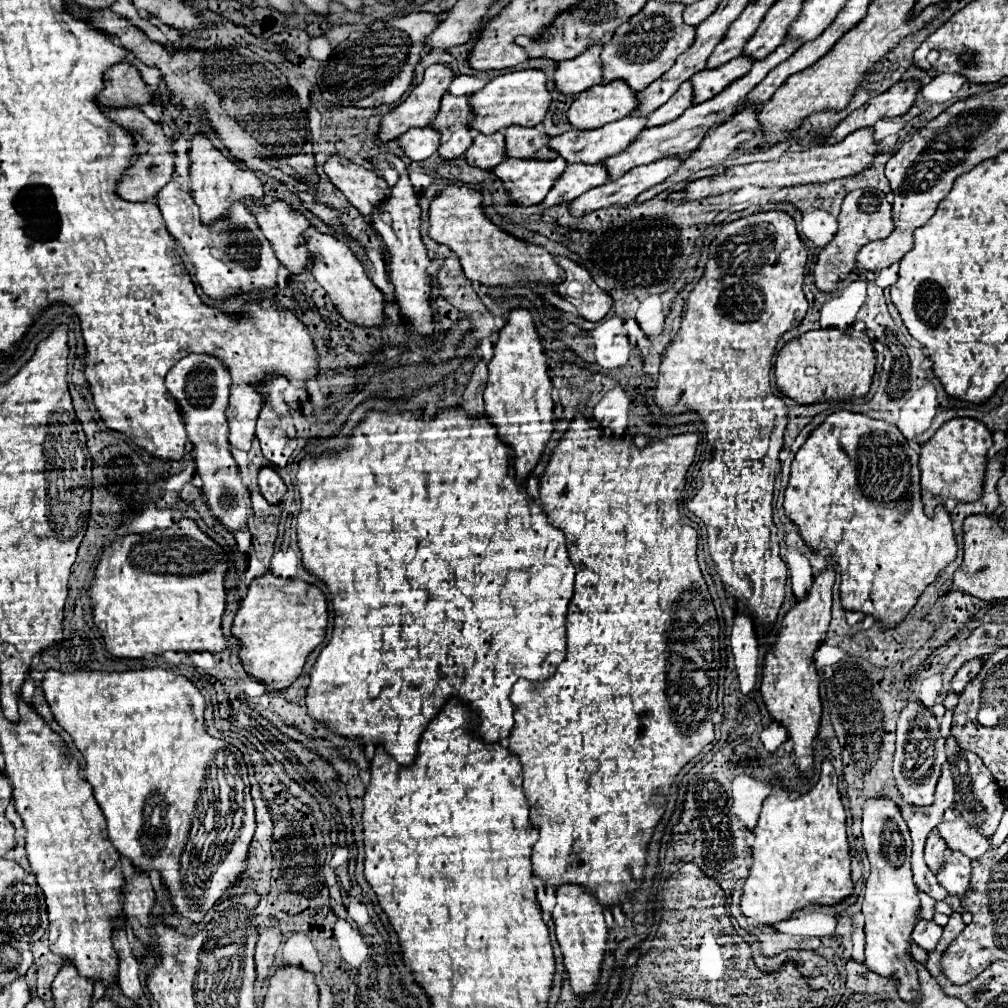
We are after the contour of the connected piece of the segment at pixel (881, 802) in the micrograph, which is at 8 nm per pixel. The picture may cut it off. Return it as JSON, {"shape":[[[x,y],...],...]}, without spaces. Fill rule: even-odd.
{"shape":[[[888,798],[866,800],[864,818],[862,818],[862,838],[864,848],[870,860],[870,876],[866,880],[866,894],[862,902],[862,914],[866,918],[866,966],[884,978],[898,980],[898,996],[904,1002],[916,1004],[922,1000],[920,982],[914,962],[910,960],[912,946],[912,930],[918,924],[918,908],[920,898],[918,890],[912,882],[910,870],[910,854],[912,840],[904,818],[900,816],[900,808],[892,804]]]}

